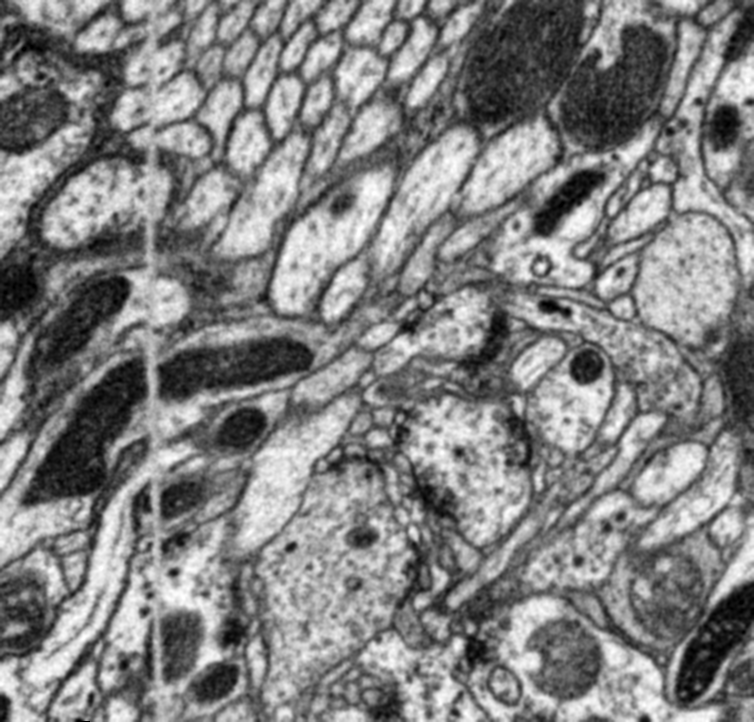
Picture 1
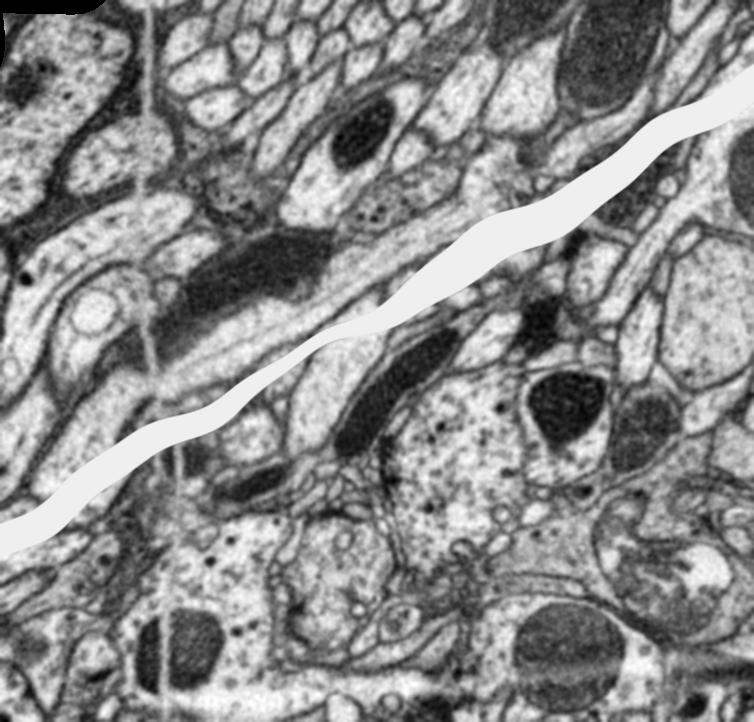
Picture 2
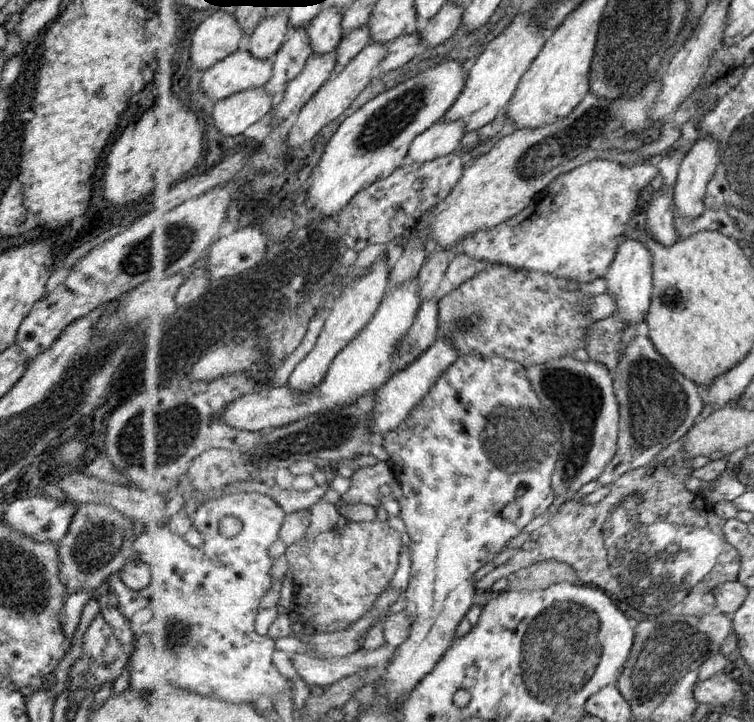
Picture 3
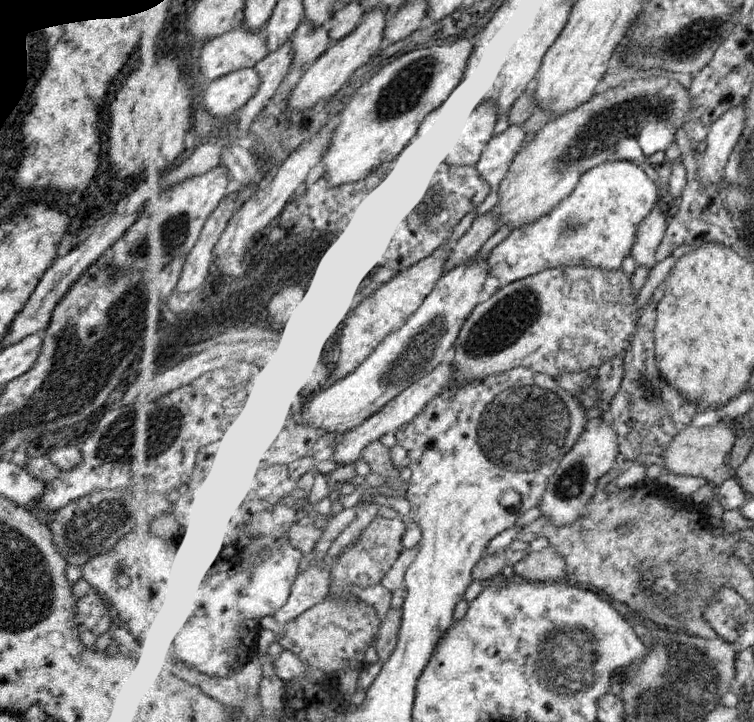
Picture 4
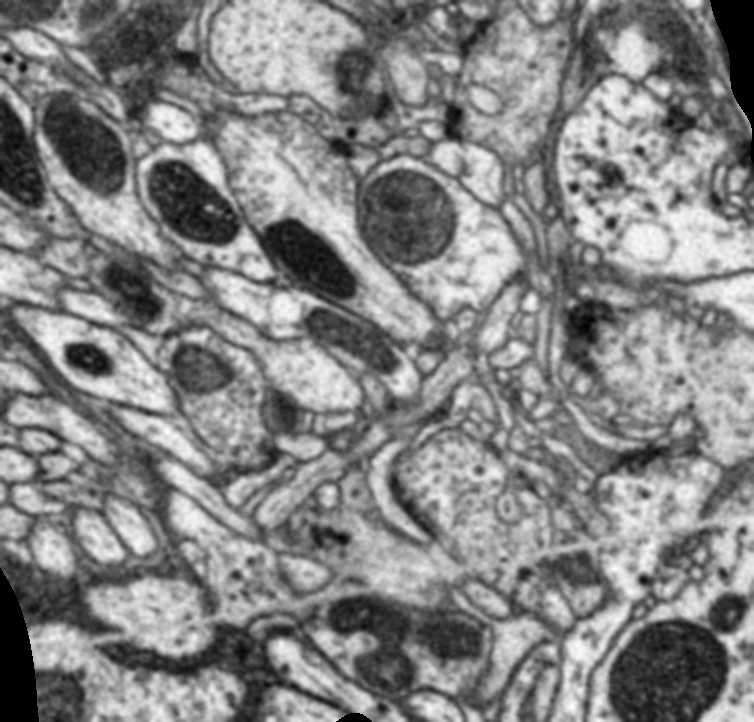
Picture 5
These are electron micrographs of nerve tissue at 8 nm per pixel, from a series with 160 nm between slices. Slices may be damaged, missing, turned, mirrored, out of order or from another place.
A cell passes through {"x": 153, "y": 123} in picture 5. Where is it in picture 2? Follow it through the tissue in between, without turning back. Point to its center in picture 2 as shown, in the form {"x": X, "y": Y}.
{"x": 639, "y": 340}

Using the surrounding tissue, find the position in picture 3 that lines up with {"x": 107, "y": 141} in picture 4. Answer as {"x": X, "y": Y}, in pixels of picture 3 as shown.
{"x": 118, "y": 150}

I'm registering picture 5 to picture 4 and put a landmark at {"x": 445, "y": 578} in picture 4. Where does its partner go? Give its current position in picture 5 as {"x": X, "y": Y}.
{"x": 572, "y": 266}

